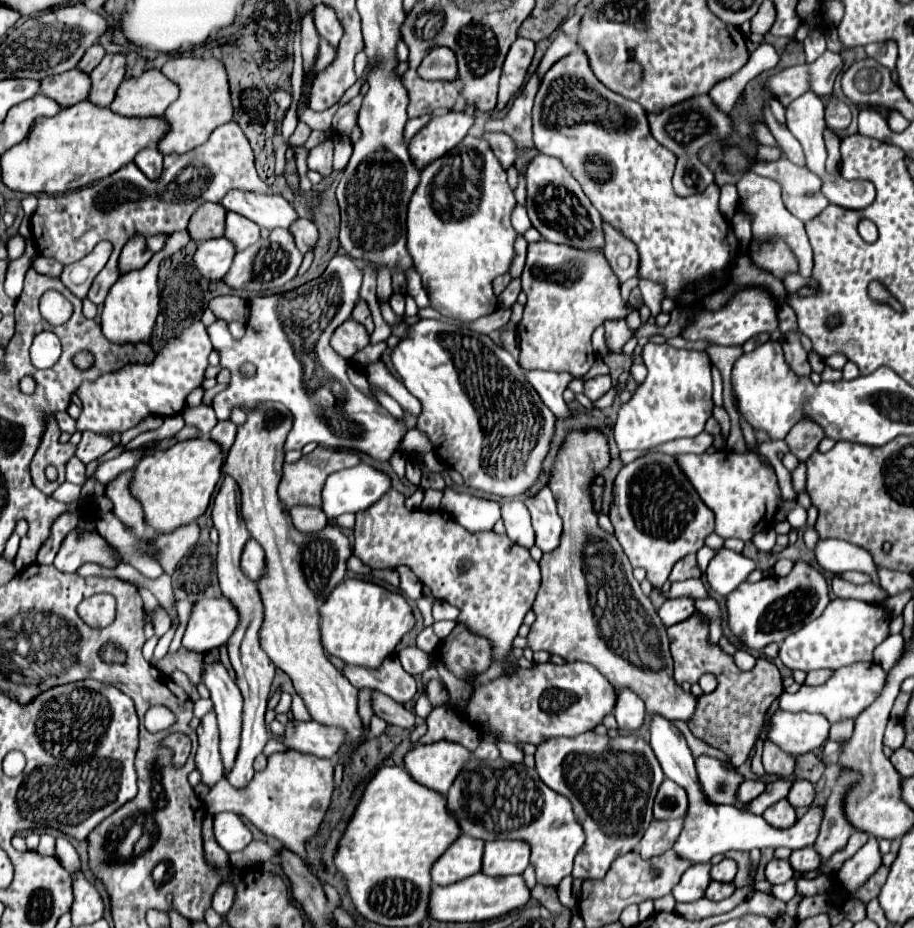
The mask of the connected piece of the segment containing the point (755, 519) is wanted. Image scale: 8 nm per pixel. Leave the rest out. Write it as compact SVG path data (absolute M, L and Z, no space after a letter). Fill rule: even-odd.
M715 451L701 455L677 455L681 469L689 477L691 485L697 487L697 493L705 505L715 513L715 533L723 539L738 538L749 541L757 531L769 527L767 513L777 511L785 501L777 483L773 467L767 467L757 453L735 453L735 451Z

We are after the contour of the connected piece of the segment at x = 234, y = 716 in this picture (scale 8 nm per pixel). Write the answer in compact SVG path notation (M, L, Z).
M223 663L209 665L203 675L203 683L211 691L211 701L215 705L219 723L219 751L223 761L223 775L227 777L235 765L239 741L241 741L241 713L243 697L237 683L229 677Z

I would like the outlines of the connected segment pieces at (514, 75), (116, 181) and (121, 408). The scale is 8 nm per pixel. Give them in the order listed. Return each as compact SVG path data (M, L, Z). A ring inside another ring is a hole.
M517 37L503 65L503 75L501 75L501 85L499 85L499 103L497 103L499 111L505 109L511 97L525 85L533 55L535 55L535 43L529 39Z
M235 121L217 127L207 143L193 151L183 155L167 155L163 173L155 181L147 179L135 163L127 163L117 173L95 181L89 187L71 191L67 195L41 195L31 217L31 239L37 245L39 255L53 257L59 263L75 263L91 253L99 241L111 241L113 253L107 265L95 277L87 295L95 305L103 305L111 285L119 279L117 259L129 239L135 235L149 237L183 231L199 205L207 201L219 203L221 197L225 197L225 193L231 189L271 191L259 179L249 141Z
M195 321L189 329L169 339L165 347L153 359L153 365L133 365L133 369L121 369L121 373L109 373L95 383L83 383L77 397L83 403L81 417L77 419L77 430L95 431L101 435L123 433L135 427L149 415L173 417L185 409L185 397L201 385L207 369L207 357L213 351L207 329L201 321Z

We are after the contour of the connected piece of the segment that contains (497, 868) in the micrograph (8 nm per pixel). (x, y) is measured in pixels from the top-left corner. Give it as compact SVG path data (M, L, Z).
M521 841L485 843L481 873L491 877L521 875L529 865L529 845Z

